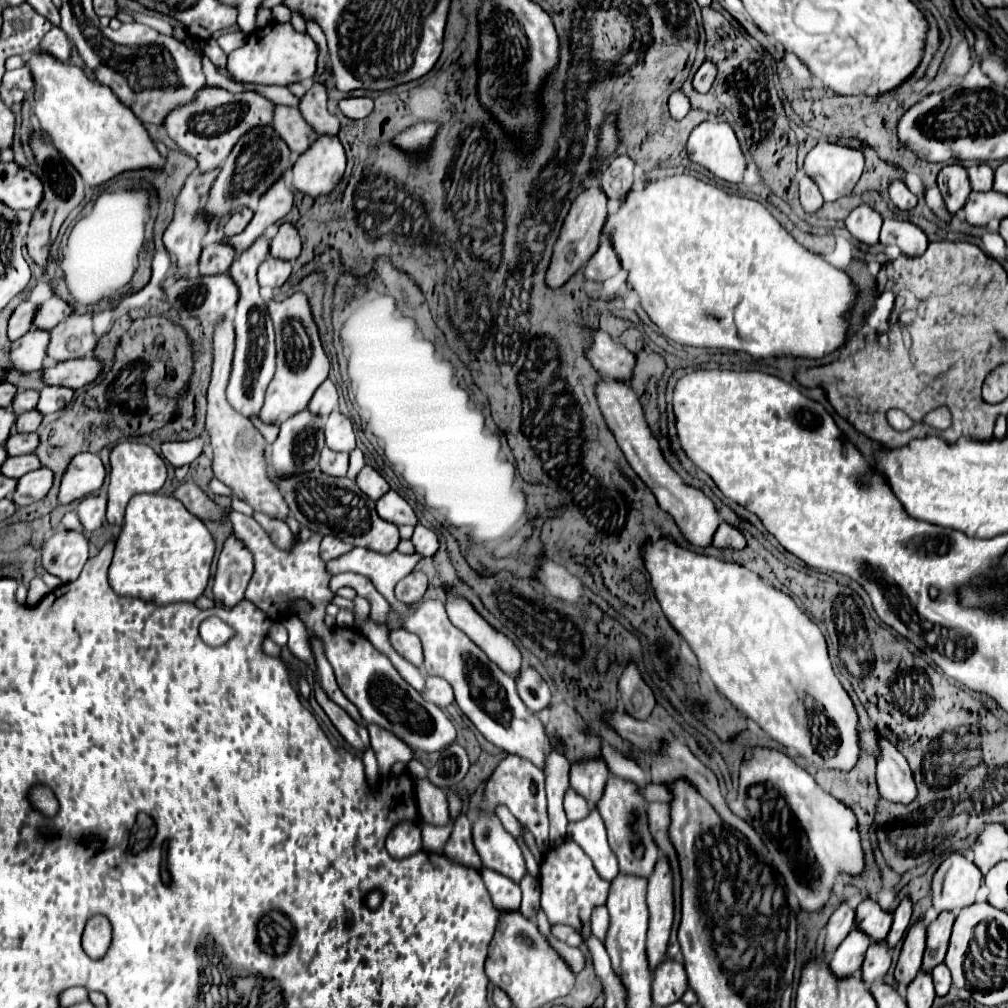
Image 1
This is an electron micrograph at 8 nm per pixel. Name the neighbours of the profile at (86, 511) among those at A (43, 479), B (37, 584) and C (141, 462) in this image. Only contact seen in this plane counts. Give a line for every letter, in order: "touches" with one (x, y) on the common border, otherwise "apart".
A: apart
B: apart
C: touches (105, 506)

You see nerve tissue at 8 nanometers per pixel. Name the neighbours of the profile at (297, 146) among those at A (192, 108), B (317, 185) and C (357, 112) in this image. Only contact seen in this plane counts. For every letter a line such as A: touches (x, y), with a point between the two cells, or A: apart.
A: touches (272, 114)
B: touches (305, 149)
C: apart

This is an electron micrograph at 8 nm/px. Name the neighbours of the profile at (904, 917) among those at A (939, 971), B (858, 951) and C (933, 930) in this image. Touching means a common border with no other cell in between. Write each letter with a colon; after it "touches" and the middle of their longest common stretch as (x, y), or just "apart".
A: apart
B: apart
C: apart

